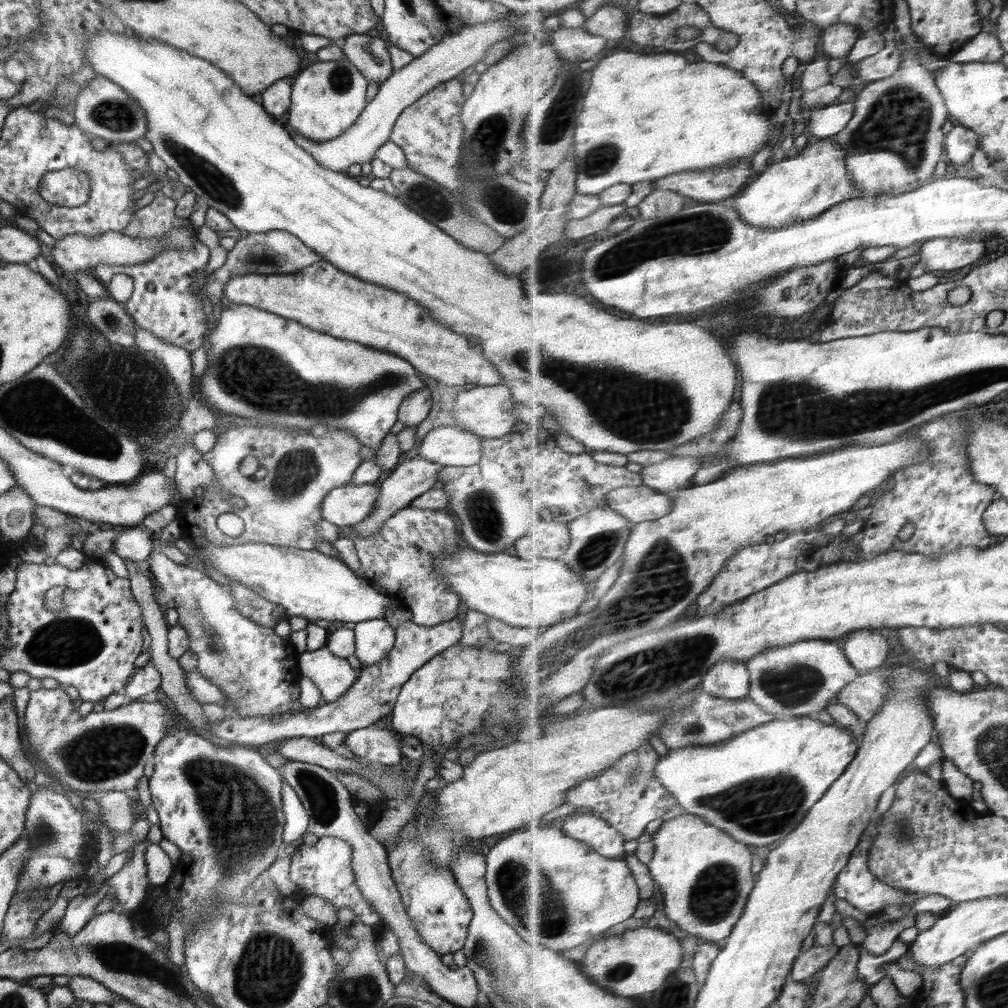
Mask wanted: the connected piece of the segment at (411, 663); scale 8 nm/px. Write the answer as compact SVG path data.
M457 618L437 624L432 627L415 625L411 619L404 621L395 628L395 642L388 655L378 664L361 666L354 684L340 697L331 703L323 702L318 707L308 711L294 711L292 714L277 717L240 718L230 715L227 719L217 723L209 723L207 730L218 739L236 742L244 747L260 746L274 740L298 737L324 736L331 732L352 732L366 728L388 716L394 708L402 685L410 678L414 671L426 664L434 656L458 644L463 633L463 623Z

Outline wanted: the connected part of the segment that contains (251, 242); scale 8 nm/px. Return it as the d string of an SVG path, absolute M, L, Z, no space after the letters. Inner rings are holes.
M271 230L265 233L242 233L238 234L235 247L229 250L225 263L212 273L207 275L206 296L214 306L221 306L225 303L223 290L226 283L235 274L286 274L296 273L301 268L324 261L319 254L308 248L298 237L283 230Z

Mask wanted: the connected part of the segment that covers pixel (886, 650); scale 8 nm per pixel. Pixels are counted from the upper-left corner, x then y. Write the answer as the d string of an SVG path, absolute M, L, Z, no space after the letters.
M873 628L858 630L849 636L844 650L856 668L867 671L885 666L890 656L890 644L886 636Z

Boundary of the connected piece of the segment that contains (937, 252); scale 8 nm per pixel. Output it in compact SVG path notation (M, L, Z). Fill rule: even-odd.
M936 238L926 241L917 253L932 272L960 270L982 260L991 245L981 239Z

